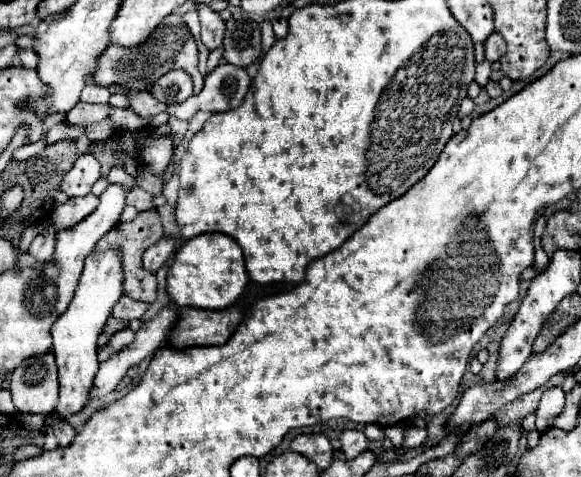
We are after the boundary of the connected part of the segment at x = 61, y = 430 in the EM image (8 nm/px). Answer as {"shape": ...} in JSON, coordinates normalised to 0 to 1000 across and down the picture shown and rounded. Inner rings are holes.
{"shape":[[[86,878],[86,883],[83,883],[83,891],[93,891],[93,895],[100,895],[100,899],[96,899],[100,937],[117,937],[117,933],[127,925],[127,916],[131,916],[131,904],[127,904],[120,891],[107,891],[107,887],[103,887],[103,878]]]}

